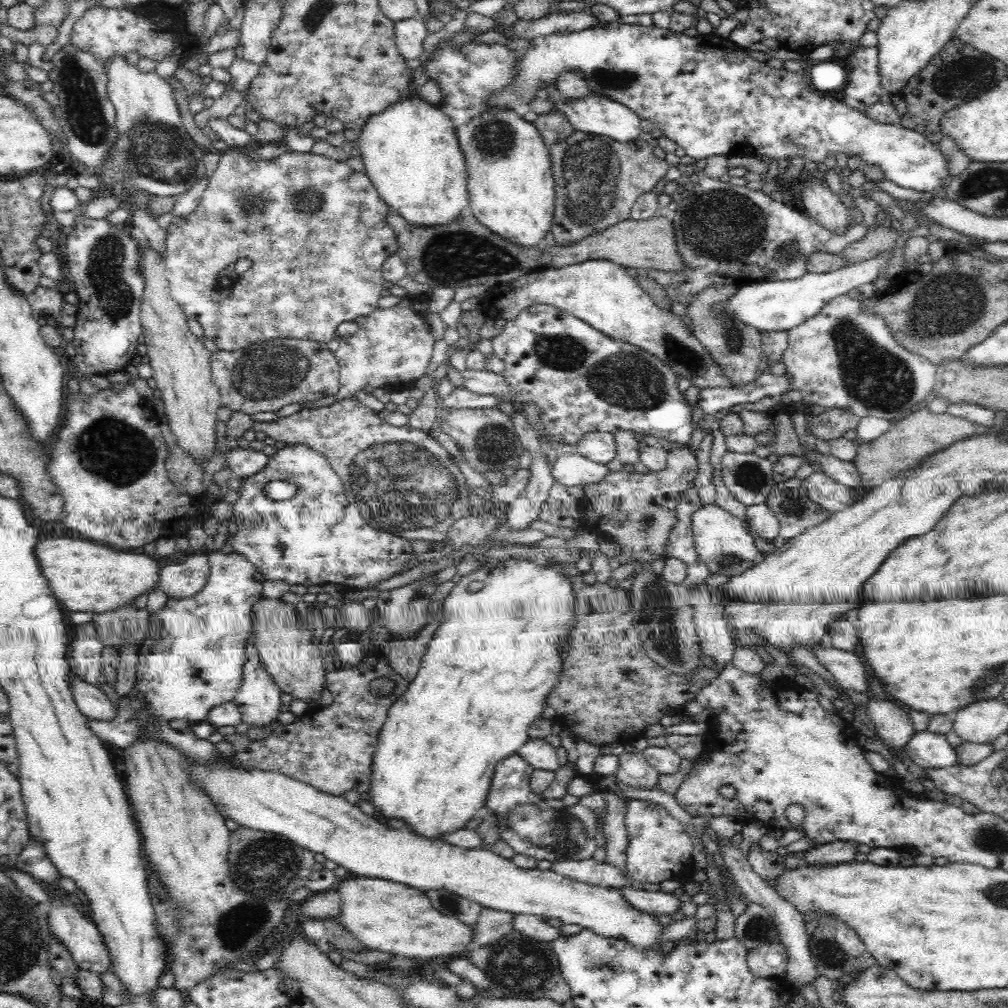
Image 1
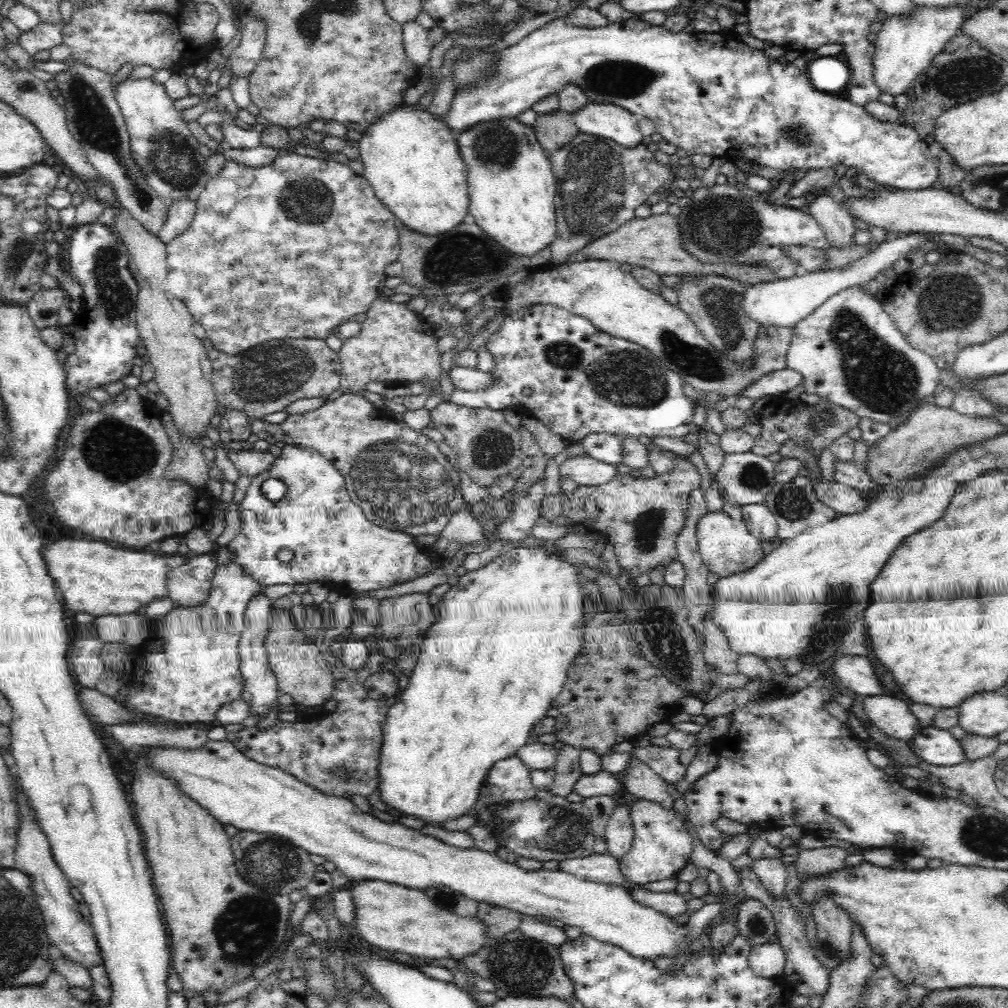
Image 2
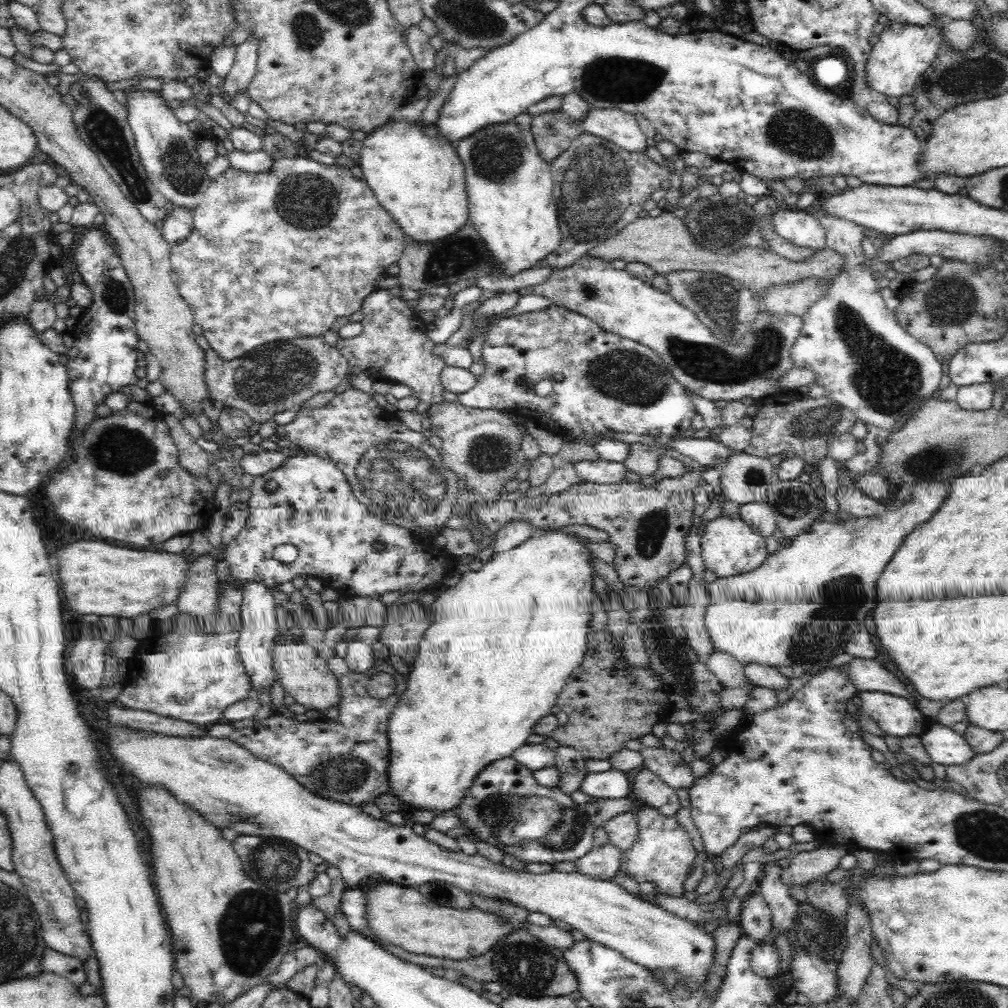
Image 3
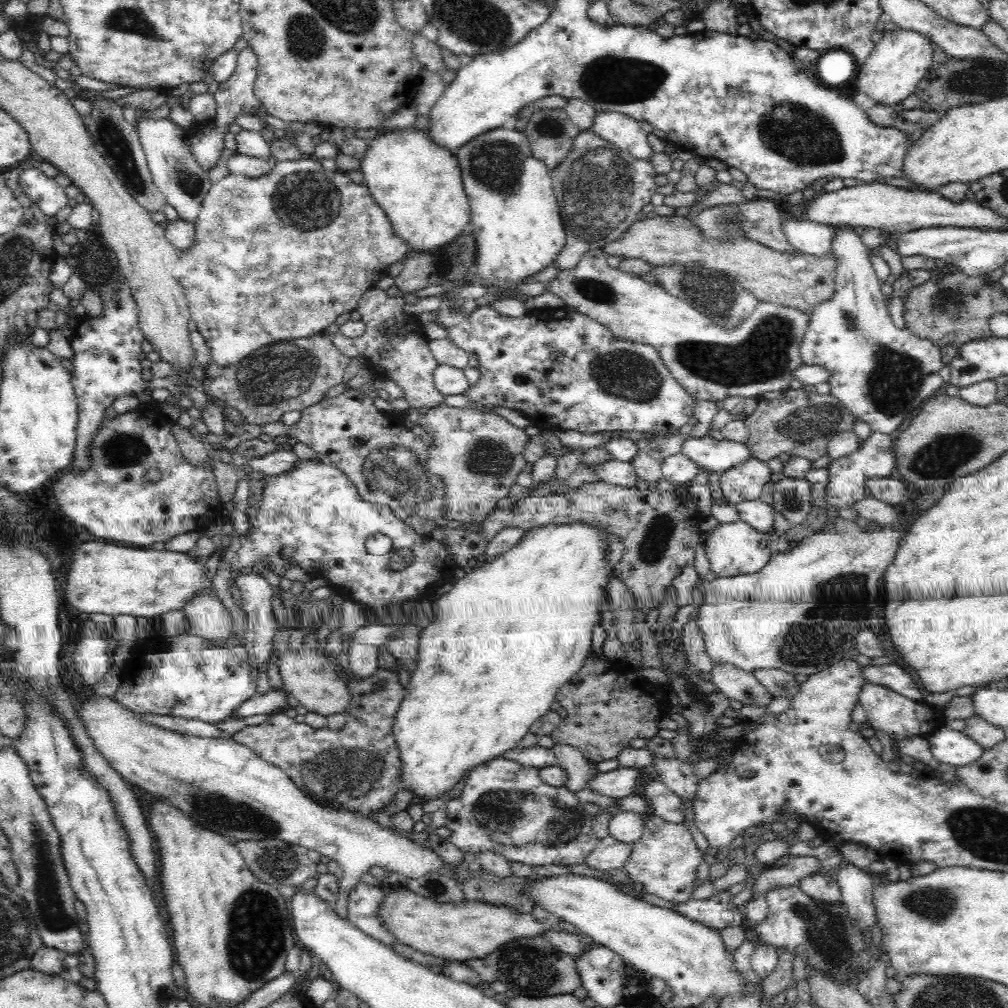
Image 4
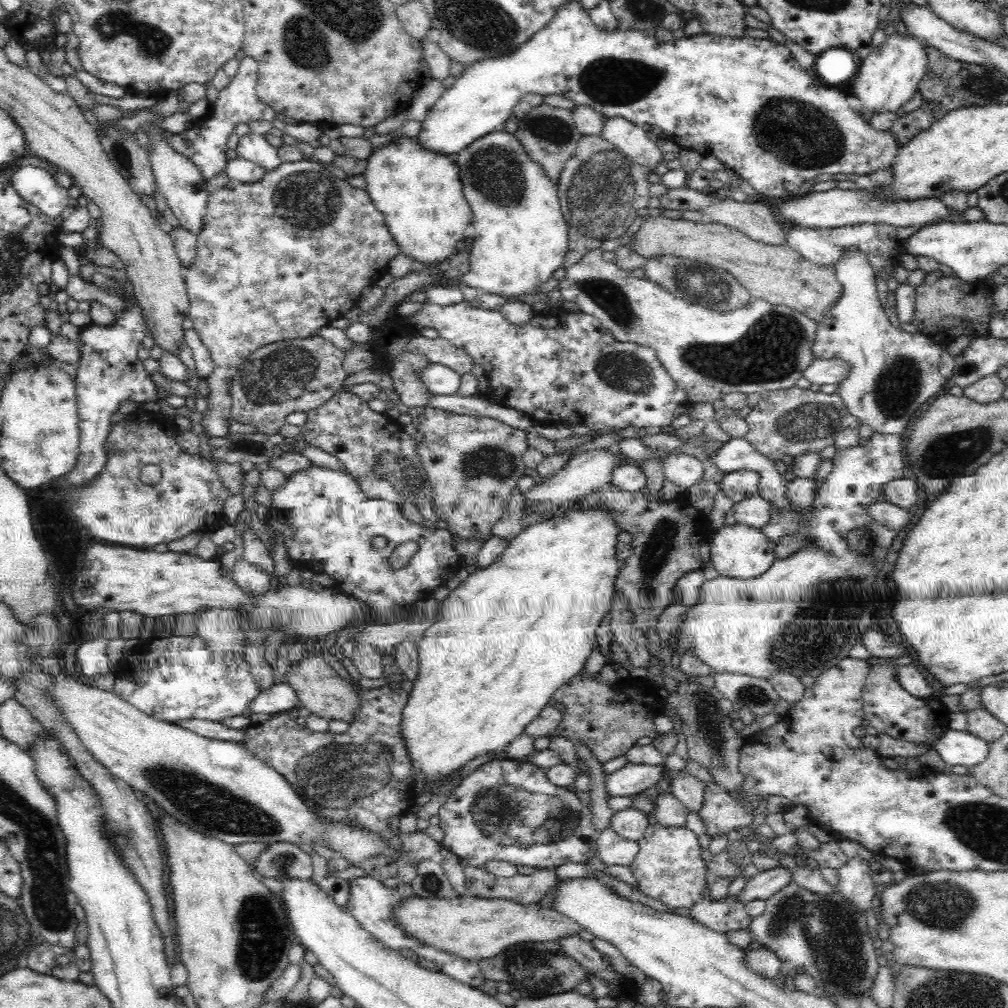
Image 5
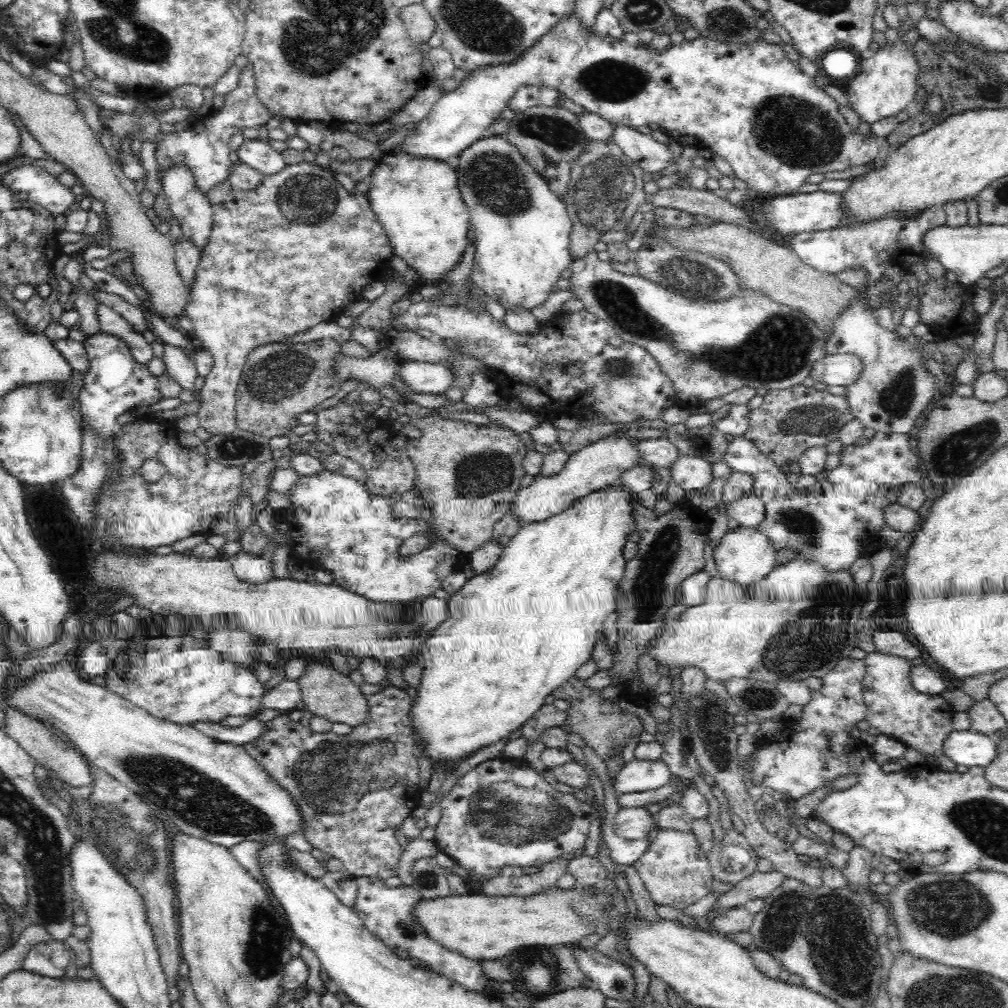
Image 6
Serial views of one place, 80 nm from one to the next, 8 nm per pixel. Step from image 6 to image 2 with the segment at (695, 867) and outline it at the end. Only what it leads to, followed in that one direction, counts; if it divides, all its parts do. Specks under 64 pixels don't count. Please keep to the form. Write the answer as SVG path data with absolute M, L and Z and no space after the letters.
M638 799L630 806L629 811L634 837L629 852L622 857L622 860L619 860L622 874L636 885L658 882L658 880L666 880L666 878L677 878L680 870L690 863L693 850L693 841L684 823L678 820L673 809L664 808L659 802L653 800Z

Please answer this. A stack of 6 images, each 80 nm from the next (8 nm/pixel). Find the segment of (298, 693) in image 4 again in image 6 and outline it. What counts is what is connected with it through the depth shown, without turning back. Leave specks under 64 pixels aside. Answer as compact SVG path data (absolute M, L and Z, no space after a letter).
M308 660L304 672L294 680L300 687L301 700L305 704L305 709L328 722L348 724L352 728L366 723L369 718L367 698L350 677L343 675L332 666L330 662Z

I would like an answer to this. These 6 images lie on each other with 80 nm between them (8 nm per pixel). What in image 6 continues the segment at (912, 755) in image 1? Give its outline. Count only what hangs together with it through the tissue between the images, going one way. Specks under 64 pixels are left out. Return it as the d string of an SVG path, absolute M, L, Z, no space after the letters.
M953 730L944 740L943 752L956 766L986 767L997 756L997 744L978 732Z

